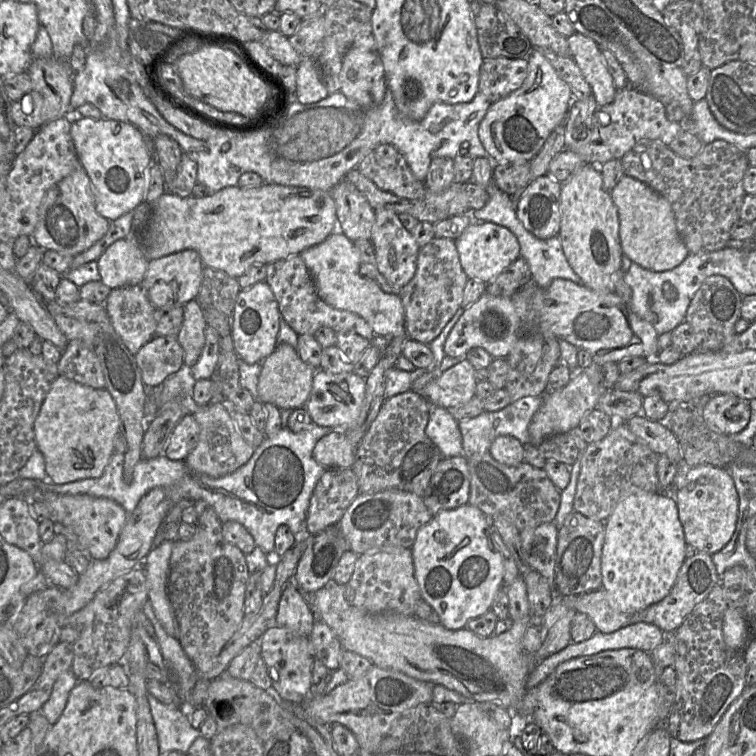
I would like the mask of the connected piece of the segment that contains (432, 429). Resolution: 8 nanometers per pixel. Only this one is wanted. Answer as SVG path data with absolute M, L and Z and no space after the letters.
M429 402L426 436L439 448L443 458L463 455L462 435L458 421L444 408Z

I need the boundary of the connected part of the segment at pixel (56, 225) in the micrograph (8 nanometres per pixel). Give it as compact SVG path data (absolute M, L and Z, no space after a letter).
M80 164L46 192L32 241L43 250L51 249L74 257L101 239L106 234L109 223L96 211L90 179Z

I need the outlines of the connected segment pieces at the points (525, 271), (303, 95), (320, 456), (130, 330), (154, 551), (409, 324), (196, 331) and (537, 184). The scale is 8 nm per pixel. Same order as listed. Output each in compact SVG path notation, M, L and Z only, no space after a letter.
M519 257L502 274L486 284L486 292L497 297L511 297L529 281L532 281L529 265Z
M303 57L297 66L294 99L301 104L311 104L326 98L327 95L315 58Z
M332 432L317 442L313 458L325 468L351 468L356 459L356 449L344 432Z
M141 284L111 289L105 309L116 333L134 356L155 336L156 308Z
M163 541L159 546L154 546L143 560L141 567L146 577L146 588L148 590L148 601L151 603L154 614L166 633L177 638L177 624L174 618L172 606L167 594L167 580L169 563L174 541Z
M433 238L419 249L416 272L410 282L400 289L407 337L429 346L461 308L468 277L461 268L455 241Z
M196 300L187 302L183 311L183 322L176 337L183 350L184 365L192 367L202 353L207 324Z
M550 175L530 182L515 203L517 218L527 231L546 240L560 232L560 194L562 184Z

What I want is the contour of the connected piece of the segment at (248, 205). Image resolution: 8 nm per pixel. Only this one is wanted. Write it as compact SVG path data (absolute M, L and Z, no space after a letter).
M263 183L255 188L230 186L203 198L180 197L165 191L152 204L149 223L142 222L139 225L135 240L148 261L192 249L198 252L204 266L223 271L237 279L255 263L266 265L300 255L304 250L323 242L337 229L336 206L330 192Z

